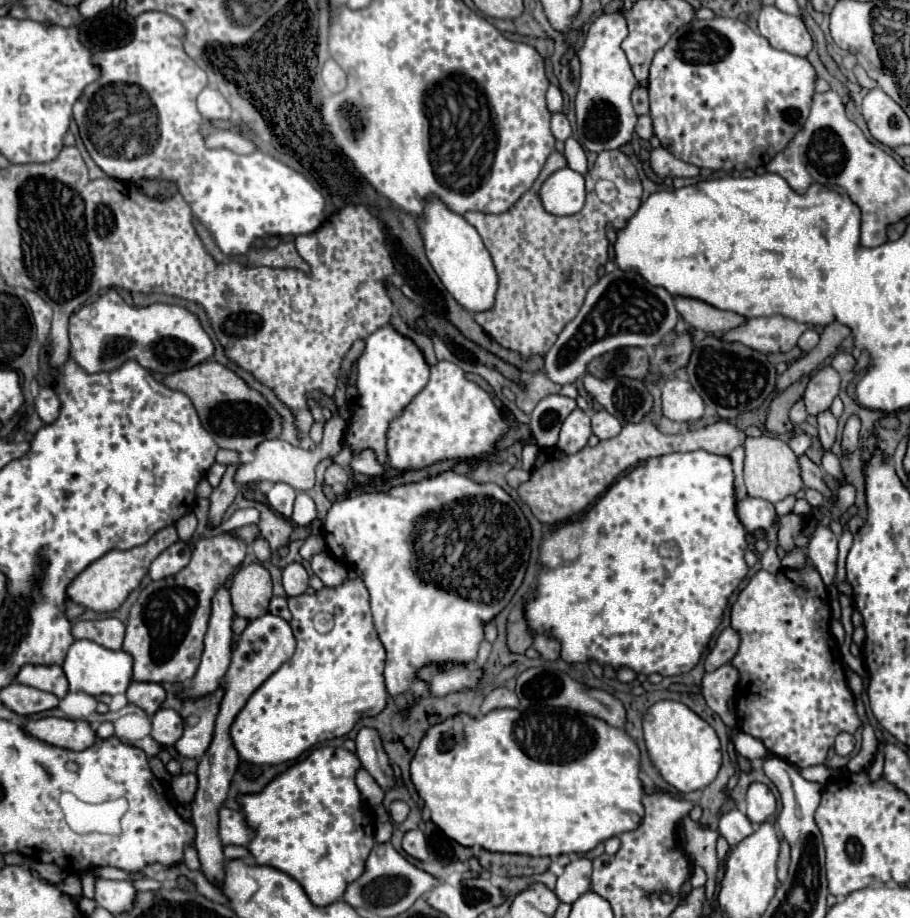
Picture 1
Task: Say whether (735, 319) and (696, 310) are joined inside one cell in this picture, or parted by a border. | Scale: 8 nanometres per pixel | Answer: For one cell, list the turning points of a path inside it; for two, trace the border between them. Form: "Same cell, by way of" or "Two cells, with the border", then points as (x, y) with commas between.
Same cell, by way of (716, 321)

